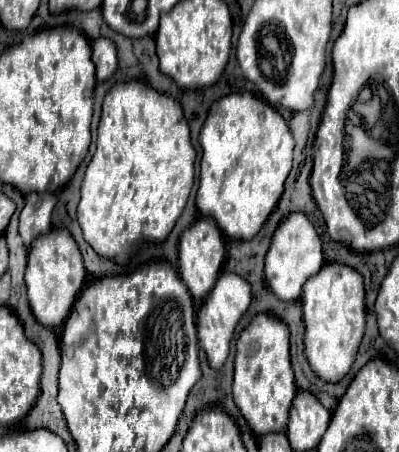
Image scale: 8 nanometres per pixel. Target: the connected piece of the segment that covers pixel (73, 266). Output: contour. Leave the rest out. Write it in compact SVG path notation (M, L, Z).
M53 228L43 238L35 238L29 248L27 270L25 270L25 284L31 310L41 324L49 328L59 328L67 314L73 308L77 294L81 292L85 282L85 268L81 260L81 252L73 240L73 236L65 228Z

